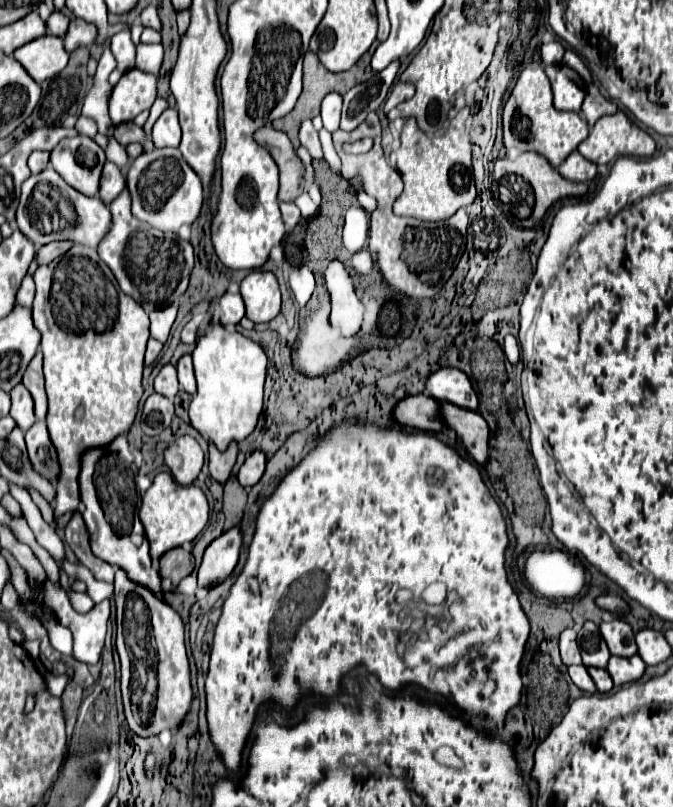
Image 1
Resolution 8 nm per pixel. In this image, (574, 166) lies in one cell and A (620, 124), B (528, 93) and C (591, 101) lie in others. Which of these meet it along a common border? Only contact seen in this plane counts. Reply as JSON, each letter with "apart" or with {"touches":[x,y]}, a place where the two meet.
{"A":{"touches":[587,159]},"B":{"touches":[567,155]},"C":"apart"}

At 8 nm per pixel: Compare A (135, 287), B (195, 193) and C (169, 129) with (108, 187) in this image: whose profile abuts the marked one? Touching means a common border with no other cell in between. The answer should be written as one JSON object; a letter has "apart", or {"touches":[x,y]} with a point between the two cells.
{"A":{"touches":[116,196]},"B":{"touches":[125,179]},"C":"apart"}

